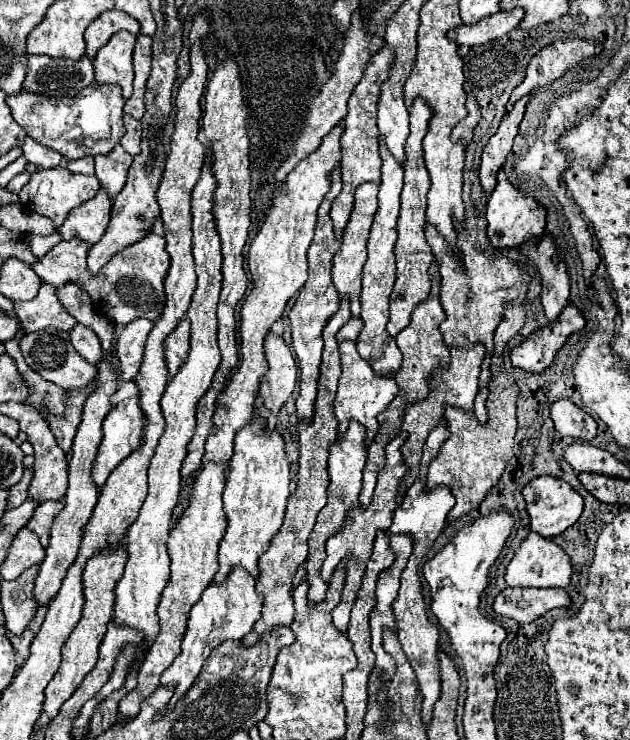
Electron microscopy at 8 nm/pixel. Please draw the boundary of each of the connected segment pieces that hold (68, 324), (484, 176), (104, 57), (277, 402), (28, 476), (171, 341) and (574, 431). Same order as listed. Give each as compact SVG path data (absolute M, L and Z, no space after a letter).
M42 282L36 298L28 302L14 302L14 310L22 322L24 332L36 332L48 326L70 330L76 324L76 320L60 306L54 296L52 284L48 282Z
M530 96L518 100L512 108L512 112L508 116L504 116L504 120L500 122L498 132L488 140L488 144L482 150L482 162L480 162L480 186L484 190L484 194L492 194L494 186L496 186L496 174L500 172L506 156L512 150L512 142L518 134L518 126L522 122L524 116L524 108L526 102L530 100Z
M116 32L96 54L94 72L96 84L118 84L122 86L122 96L130 98L132 94L132 50L136 36L130 32Z
M268 334L264 352L268 360L268 372L264 378L260 378L256 396L272 414L278 414L286 398L296 388L296 362L282 336Z
M24 470L24 476L22 476L22 480L18 482L18 484L14 484L10 490L8 490L8 510L12 510L12 508L16 508L16 506L20 506L26 498L28 498L28 484L30 484L30 480L32 480L32 470Z
M182 318L176 330L172 330L172 334L168 334L168 338L164 340L164 358L170 378L178 372L188 348L190 348L190 324L186 318Z
M558 400L550 406L550 414L556 430L562 436L590 442L596 436L596 420L578 408L572 400Z

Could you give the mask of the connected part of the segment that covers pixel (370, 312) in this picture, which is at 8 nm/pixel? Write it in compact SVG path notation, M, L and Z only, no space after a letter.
M380 142L380 156L382 156L382 176L380 176L380 192L378 192L378 210L374 214L374 224L368 238L368 260L364 264L364 276L362 276L362 292L360 292L360 304L362 304L362 320L364 328L358 336L358 354L372 366L376 376L392 376L398 372L402 364L402 354L394 342L392 336L386 332L390 308L388 308L388 296L394 288L396 278L396 260L394 260L394 244L396 244L396 222L398 222L398 210L400 210L400 192L402 192L402 176L404 168L388 154L386 146Z

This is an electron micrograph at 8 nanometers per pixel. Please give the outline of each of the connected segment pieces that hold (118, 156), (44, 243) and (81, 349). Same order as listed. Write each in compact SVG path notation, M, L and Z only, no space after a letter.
M116 146L108 154L98 154L96 158L96 178L100 180L100 186L106 190L108 198L112 200L126 184L126 172L132 164L132 156L122 150L122 146Z
M56 232L56 234L52 234L52 236L46 236L46 238L42 238L42 236L30 236L30 250L38 256L38 258L42 258L52 246L56 246L60 242L60 234Z
M76 324L72 330L70 330L70 342L72 346L76 348L76 352L80 356L84 356L90 364L98 364L102 360L102 346L100 346L100 340L98 336L88 330L86 326L82 324Z

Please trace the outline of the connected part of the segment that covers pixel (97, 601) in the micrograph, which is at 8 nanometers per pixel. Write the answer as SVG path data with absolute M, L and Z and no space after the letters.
M116 546L116 548L104 548L98 554L94 554L86 566L84 566L84 574L82 574L82 594L84 594L84 610L82 610L82 618L78 622L78 626L72 630L72 634L68 636L66 644L62 646L62 664L58 668L58 672L54 674L54 678L50 680L50 684L44 690L44 710L48 716L56 716L60 706L74 694L74 690L82 684L82 680L86 678L86 674L96 666L98 660L98 646L106 634L106 626L112 620L112 608L114 608L114 586L120 580L120 574L124 572L124 562L128 560L128 552L124 546Z

